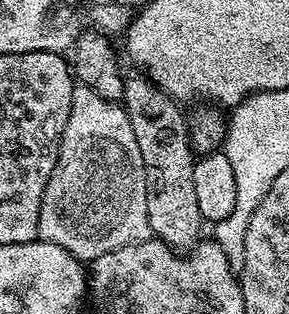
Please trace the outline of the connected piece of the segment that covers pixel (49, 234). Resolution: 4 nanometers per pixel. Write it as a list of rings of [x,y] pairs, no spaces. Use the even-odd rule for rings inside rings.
[[[78,83],[74,87],[72,115],[68,115],[68,127],[64,127],[60,155],[48,179],[48,187],[44,187],[40,203],[38,236],[41,240],[64,247],[64,251],[73,253],[83,263],[93,263],[108,251],[149,241],[152,237],[148,223],[148,191],[143,156],[140,155],[129,116],[119,102],[105,101],[86,83]]]

